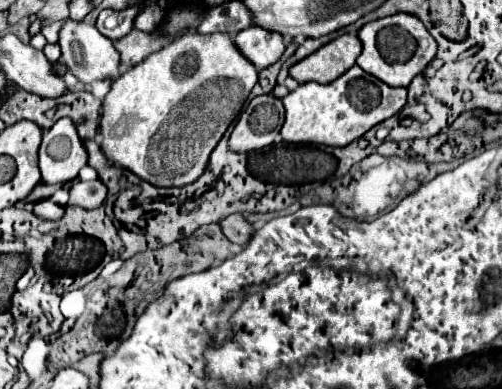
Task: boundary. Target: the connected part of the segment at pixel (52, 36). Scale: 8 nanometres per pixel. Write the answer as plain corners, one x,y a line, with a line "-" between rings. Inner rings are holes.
69,18
54,22
41,30
41,33
44,35
48,43
56,43
58,41
59,31
68,19

